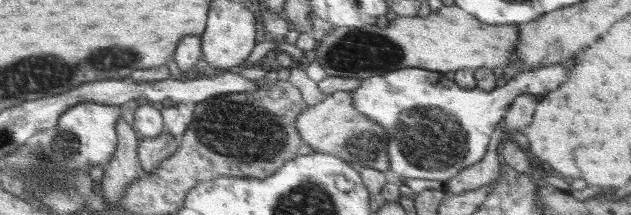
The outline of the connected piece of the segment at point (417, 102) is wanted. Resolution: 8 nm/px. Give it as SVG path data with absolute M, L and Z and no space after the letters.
M559 63L515 76L509 83L495 88L489 93L482 89L462 88L454 80L449 80L445 74L438 71L428 74L425 69L408 67L393 70L362 80L354 92L354 107L359 113L381 124L390 136L389 148L390 169L397 172L403 179L423 178L423 180L439 180L445 183L453 179L459 172L481 162L489 150L491 135L497 130L501 119L506 117L510 104L520 95L541 95L551 90L557 90L561 82L567 82L571 74L571 66Z

